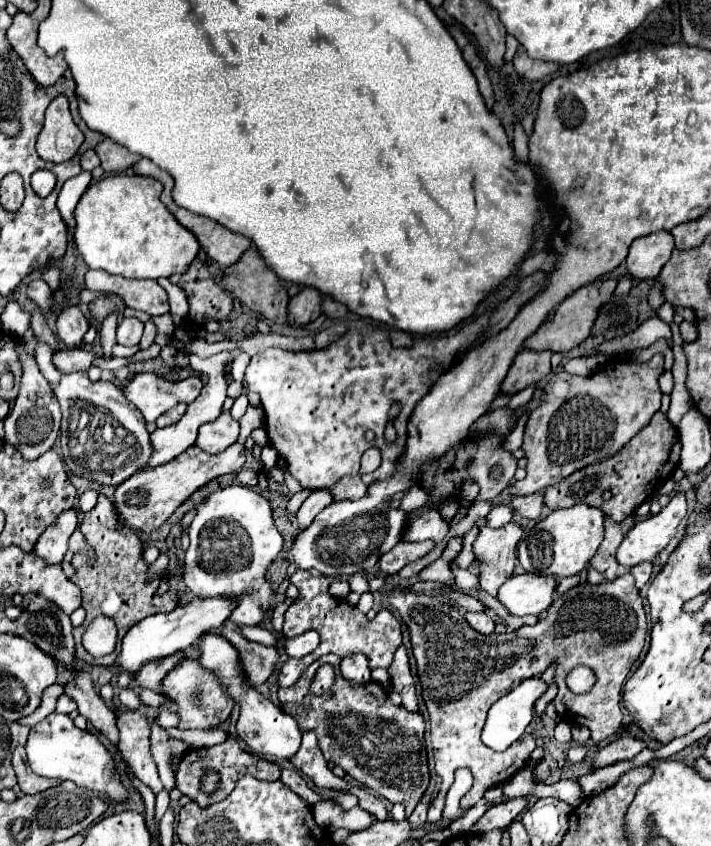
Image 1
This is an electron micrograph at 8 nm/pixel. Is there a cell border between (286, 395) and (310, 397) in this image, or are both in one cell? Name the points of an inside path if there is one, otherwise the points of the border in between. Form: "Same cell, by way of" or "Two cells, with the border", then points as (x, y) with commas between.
Same cell, by way of (299, 400)

